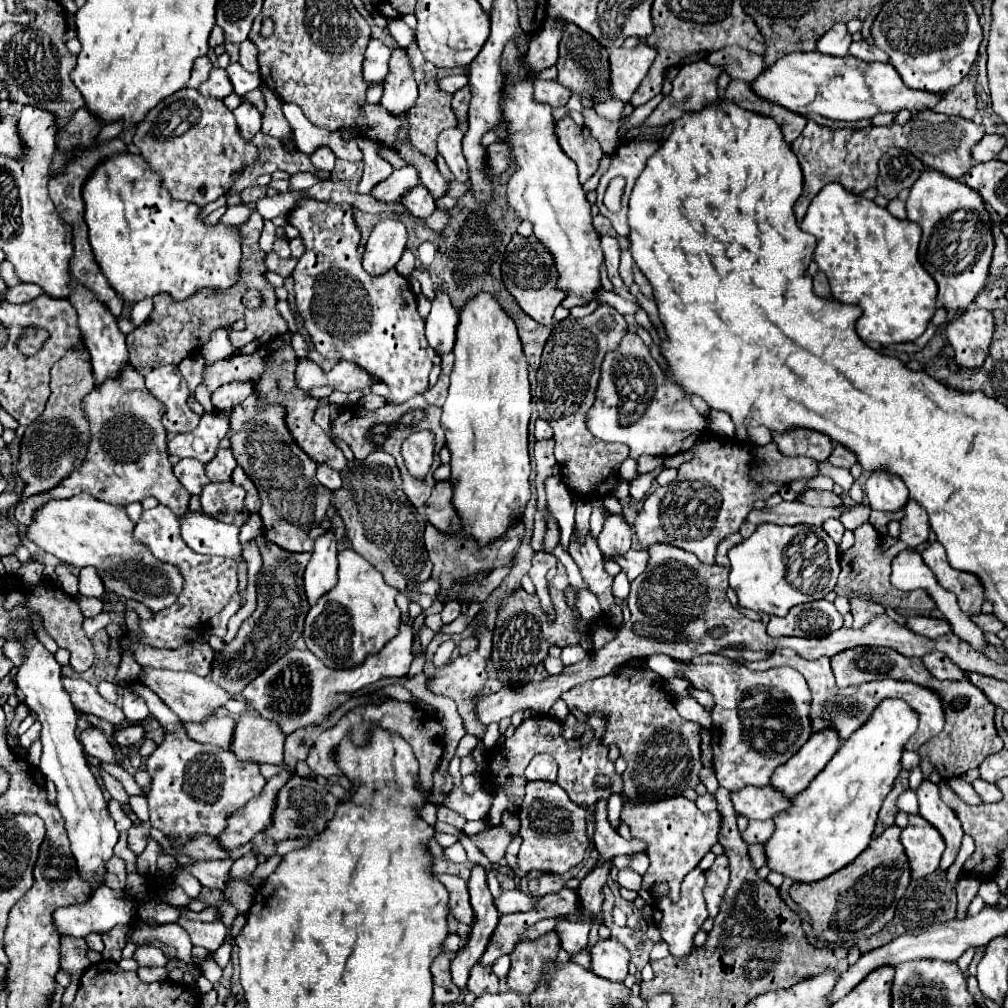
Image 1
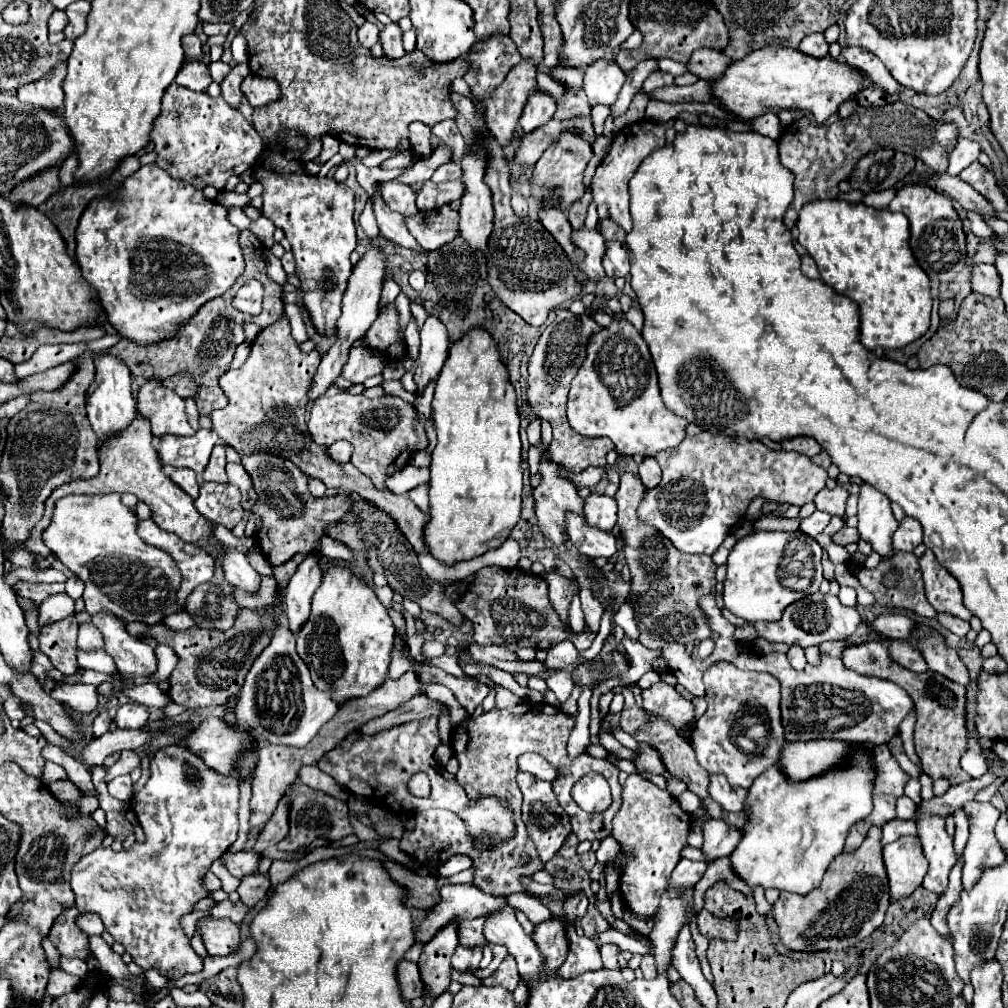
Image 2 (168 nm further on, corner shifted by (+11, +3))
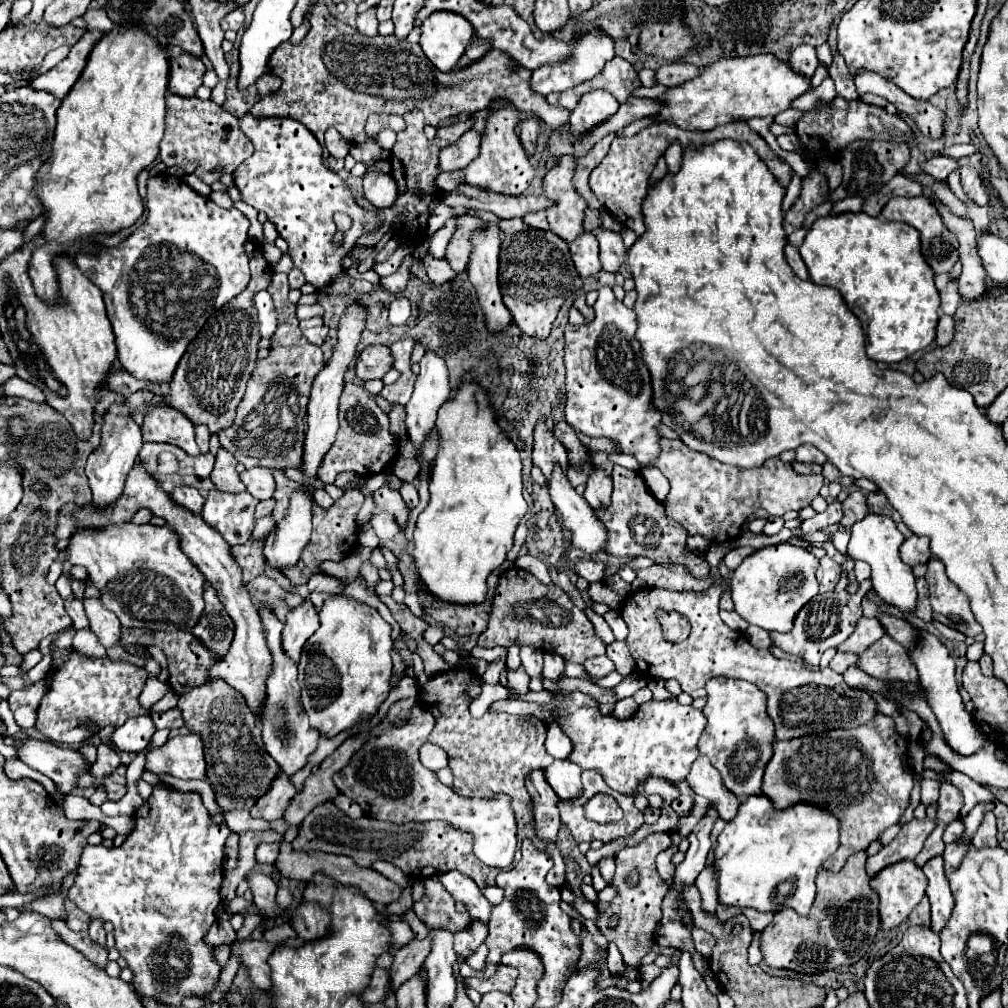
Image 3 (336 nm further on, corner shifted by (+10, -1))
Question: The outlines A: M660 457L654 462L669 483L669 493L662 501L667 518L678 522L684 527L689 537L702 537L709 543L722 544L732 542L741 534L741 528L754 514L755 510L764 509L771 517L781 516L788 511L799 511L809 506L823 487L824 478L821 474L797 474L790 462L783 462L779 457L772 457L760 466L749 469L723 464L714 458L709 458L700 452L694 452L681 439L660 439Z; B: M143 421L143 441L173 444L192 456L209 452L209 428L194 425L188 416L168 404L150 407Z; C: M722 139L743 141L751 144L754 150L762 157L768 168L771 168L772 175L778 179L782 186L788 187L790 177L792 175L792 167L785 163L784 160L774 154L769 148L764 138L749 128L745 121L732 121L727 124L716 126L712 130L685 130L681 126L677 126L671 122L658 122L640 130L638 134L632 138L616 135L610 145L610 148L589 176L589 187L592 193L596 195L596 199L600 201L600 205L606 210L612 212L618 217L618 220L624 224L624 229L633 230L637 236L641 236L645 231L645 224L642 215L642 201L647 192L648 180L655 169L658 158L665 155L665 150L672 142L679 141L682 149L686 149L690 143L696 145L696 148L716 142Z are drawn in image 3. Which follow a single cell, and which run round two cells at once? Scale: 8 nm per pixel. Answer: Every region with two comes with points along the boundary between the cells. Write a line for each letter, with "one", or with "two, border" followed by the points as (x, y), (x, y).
A: one
B: two, border (195, 425), (194, 438), (200, 452)
C: one

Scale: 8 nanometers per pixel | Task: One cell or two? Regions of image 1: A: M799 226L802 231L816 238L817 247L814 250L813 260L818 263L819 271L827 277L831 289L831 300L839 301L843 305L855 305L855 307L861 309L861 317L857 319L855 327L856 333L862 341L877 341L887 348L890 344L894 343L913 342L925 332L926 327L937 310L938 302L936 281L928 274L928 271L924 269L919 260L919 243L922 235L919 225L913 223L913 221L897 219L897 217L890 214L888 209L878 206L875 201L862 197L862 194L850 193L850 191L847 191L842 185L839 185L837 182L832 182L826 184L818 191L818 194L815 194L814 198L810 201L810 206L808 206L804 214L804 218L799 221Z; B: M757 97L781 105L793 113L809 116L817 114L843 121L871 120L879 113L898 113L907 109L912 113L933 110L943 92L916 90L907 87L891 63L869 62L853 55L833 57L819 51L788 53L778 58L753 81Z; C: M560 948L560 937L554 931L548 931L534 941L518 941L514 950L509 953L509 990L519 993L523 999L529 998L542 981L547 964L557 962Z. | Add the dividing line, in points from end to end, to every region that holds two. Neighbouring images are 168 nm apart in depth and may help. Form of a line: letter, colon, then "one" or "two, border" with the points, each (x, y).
A: one
B: one
C: one

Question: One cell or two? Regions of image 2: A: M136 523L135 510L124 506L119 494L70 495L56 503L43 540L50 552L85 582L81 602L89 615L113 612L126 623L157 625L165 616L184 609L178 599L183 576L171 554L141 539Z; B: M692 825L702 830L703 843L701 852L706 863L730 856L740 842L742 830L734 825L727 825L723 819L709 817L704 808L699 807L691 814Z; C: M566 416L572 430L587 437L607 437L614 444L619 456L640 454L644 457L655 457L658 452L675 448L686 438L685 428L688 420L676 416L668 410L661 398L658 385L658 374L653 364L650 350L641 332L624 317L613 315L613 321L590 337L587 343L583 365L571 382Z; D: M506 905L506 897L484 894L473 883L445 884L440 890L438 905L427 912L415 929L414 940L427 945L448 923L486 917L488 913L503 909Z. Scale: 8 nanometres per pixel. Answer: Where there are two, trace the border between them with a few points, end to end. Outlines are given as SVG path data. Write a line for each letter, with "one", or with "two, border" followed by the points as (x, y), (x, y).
A: one
B: one
C: one
D: one

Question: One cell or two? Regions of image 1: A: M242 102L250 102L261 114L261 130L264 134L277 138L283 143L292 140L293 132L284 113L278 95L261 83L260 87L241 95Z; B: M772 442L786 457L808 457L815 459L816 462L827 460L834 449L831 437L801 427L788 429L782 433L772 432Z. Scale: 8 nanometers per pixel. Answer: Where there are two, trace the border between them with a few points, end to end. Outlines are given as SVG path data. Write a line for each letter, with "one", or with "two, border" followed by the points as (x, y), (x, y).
A: two, border (259, 88), (265, 103), (261, 114)
B: one

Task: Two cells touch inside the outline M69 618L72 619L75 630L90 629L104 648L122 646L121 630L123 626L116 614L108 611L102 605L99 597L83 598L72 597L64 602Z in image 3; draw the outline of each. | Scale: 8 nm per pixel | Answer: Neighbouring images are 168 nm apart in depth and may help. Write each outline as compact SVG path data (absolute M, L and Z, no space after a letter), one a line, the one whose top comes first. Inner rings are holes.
M72 597L69 601L64 602L64 607L67 610L69 618L72 619L75 630L89 629L89 621L86 617L83 600Z
M99 597L83 598L83 605L89 621L89 629L96 636L97 642L100 642L105 649L122 646L121 630L123 626L116 614L108 611L102 605Z

